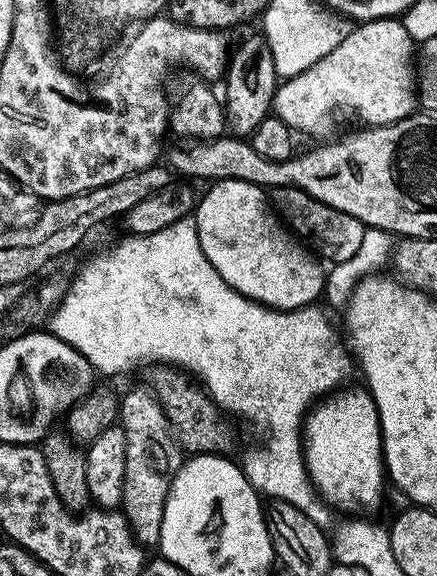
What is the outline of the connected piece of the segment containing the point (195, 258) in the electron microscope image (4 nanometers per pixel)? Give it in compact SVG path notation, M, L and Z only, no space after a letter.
M195 219L179 220L174 222L174 226L166 226L166 230L158 230L158 234L146 234L145 236L125 235L125 240L121 244L116 244L109 250L105 256L96 256L76 277L72 280L72 285L67 285L66 291L58 305L58 310L52 316L52 320L58 327L64 328L62 335L64 341L70 346L74 346L90 362L90 366L100 375L116 376L119 372L128 372L131 368L136 368L139 364L148 364L147 366L171 366L181 369L191 374L202 385L208 397L220 407L225 413L233 412L236 416L248 420L248 424L254 431L260 435L260 444L264 448L248 448L244 452L244 465L242 471L244 479L250 481L253 489L257 493L263 494L272 500L281 500L290 502L306 514L306 518L314 518L318 527L327 529L328 523L334 515L333 509L324 503L323 497L317 492L316 487L312 485L312 479L308 476L308 468L304 464L304 449L302 447L302 433L304 430L304 421L310 409L321 398L337 391L345 383L348 371L354 368L354 360L346 347L345 341L338 333L332 329L332 324L328 321L326 313L320 309L320 306L309 306L307 308L295 308L289 312L282 312L279 308L267 308L264 304L259 304L257 300L251 300L242 295L238 290L234 290L214 270L210 258L202 250L202 242L198 238Z

